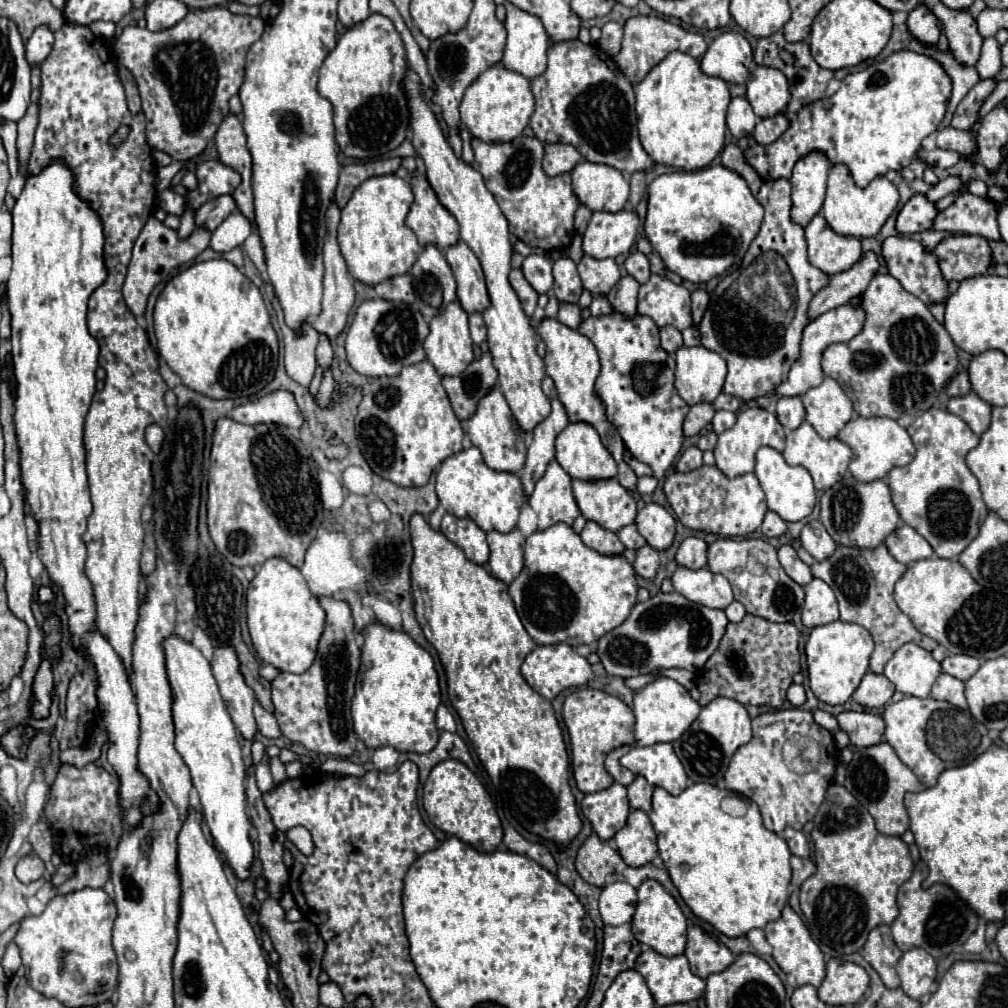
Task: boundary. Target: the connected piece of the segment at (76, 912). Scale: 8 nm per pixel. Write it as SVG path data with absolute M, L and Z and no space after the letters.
M80 889L66 895L56 895L48 901L42 915L24 917L14 943L20 949L22 965L26 967L26 979L32 989L44 997L54 997L66 1007L100 1005L112 999L118 985L118 963L112 949L112 921L116 919L116 905L102 889Z

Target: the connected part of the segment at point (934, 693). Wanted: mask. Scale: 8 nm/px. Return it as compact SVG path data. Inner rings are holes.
M942 673L932 691L930 691L930 697L932 699L940 699L940 701L950 701L952 705L956 707L966 707L966 697L964 697L964 683L948 673Z

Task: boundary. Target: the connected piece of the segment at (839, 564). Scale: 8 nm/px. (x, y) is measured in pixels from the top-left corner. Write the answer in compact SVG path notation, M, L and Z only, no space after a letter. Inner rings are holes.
M840 545L832 557L826 561L812 565L812 575L826 581L840 605L840 621L858 623L870 631L874 637L874 651L870 657L870 671L882 673L886 661L894 655L898 647L904 643L916 643L928 651L932 651L938 643L926 635L922 635L912 621L898 609L894 601L894 585L904 575L906 565L898 563L886 549L886 545L878 545L874 549L858 549Z

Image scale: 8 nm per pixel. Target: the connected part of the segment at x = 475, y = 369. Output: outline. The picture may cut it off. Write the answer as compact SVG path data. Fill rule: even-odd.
M484 353L478 361L472 361L464 373L456 377L442 377L442 385L450 397L452 409L458 419L468 419L484 393L496 383L496 369L492 365L492 355Z

